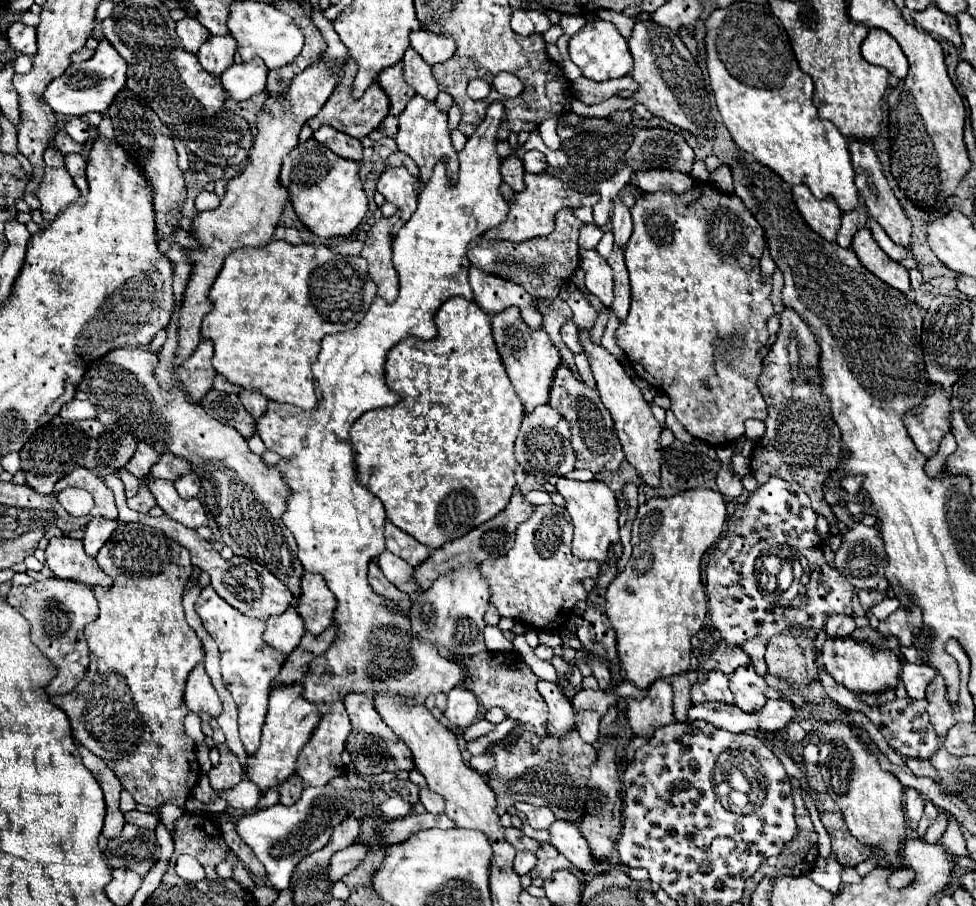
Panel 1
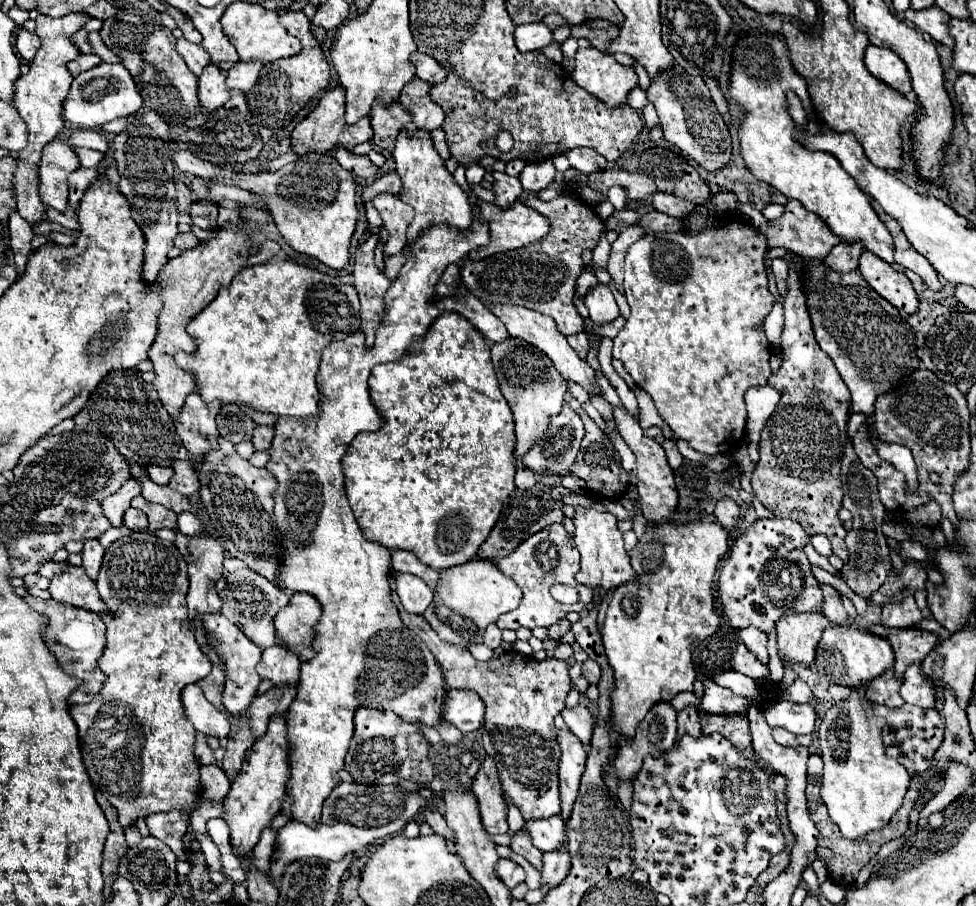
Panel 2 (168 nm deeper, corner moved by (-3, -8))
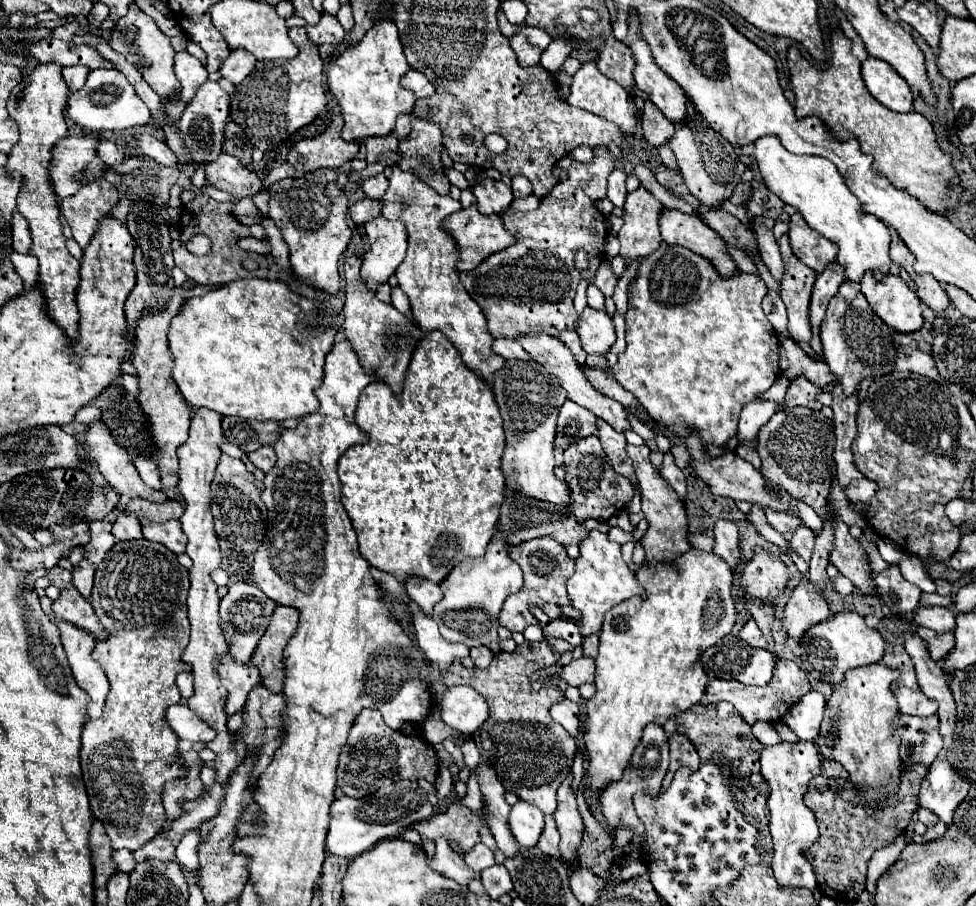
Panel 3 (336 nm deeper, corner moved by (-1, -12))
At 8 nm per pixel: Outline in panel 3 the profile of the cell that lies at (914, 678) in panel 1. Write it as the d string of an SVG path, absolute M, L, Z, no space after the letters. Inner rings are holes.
M894 688L894 696L898 702L898 710L902 714L916 714L916 716L932 716L938 712L936 700L924 696L922 690L910 688Z

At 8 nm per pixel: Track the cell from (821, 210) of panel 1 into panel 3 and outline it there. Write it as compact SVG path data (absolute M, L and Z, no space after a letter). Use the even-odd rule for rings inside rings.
M798 212L790 218L788 236L794 255L814 272L822 272L836 258L836 244L812 230Z

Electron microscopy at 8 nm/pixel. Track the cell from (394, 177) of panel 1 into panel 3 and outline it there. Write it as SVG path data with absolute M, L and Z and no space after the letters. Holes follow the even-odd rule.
M384 216L370 220L364 228L370 246L366 254L362 254L362 276L366 284L376 290L376 286L386 282L402 262L408 232L400 220L388 220Z

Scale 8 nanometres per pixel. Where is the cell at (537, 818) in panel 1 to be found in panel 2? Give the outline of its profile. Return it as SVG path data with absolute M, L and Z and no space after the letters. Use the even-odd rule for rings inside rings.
M402 604L398 610L404 626L416 632L436 656L448 688L470 688L484 700L486 716L482 746L496 762L502 790L518 804L522 816L528 820L560 814L558 742L554 716L564 708L564 700L572 688L568 664L554 658L538 662L518 652L504 652L498 660L478 662L466 648L442 642L424 616L406 612Z

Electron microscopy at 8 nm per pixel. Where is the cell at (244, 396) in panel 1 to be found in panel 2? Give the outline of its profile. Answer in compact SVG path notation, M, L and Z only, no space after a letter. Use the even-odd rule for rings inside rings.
M256 426L254 438L252 438L254 450L256 452L268 452L272 438L274 438L274 428L270 428L270 426Z

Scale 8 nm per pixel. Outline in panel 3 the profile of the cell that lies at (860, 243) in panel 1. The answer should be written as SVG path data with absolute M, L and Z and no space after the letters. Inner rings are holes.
M866 272L862 276L862 280L860 280L860 286L862 286L862 294L866 296L866 300L872 306L872 310L876 314L880 314L880 318L888 326L892 326L898 332L916 332L916 330L922 328L924 318L922 318L922 310L920 310L920 300L918 300L916 292L912 292L900 276L886 274L882 280L876 280L872 276L872 272Z

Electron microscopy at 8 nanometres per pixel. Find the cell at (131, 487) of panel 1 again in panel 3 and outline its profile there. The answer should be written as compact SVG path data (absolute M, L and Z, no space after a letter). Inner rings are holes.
M140 518L142 522L142 532L144 538L148 538L150 542L158 542L164 544L168 550L180 554L186 548L186 536L180 528L178 520L168 520L168 522L150 522Z

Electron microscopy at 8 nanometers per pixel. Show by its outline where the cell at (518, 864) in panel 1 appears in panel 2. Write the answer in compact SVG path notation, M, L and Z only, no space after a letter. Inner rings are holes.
M500 858L498 864L496 864L496 872L500 876L500 880L508 886L508 888L514 888L518 886L520 882L524 882L526 878L526 872L512 860L506 860L506 858Z

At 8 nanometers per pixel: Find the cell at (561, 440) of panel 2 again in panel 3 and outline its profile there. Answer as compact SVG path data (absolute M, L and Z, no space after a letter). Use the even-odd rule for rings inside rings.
M566 400L564 406L560 408L560 414L558 414L554 448L566 450L570 444L574 444L590 434L598 434L596 416L590 410L578 406L576 402Z

